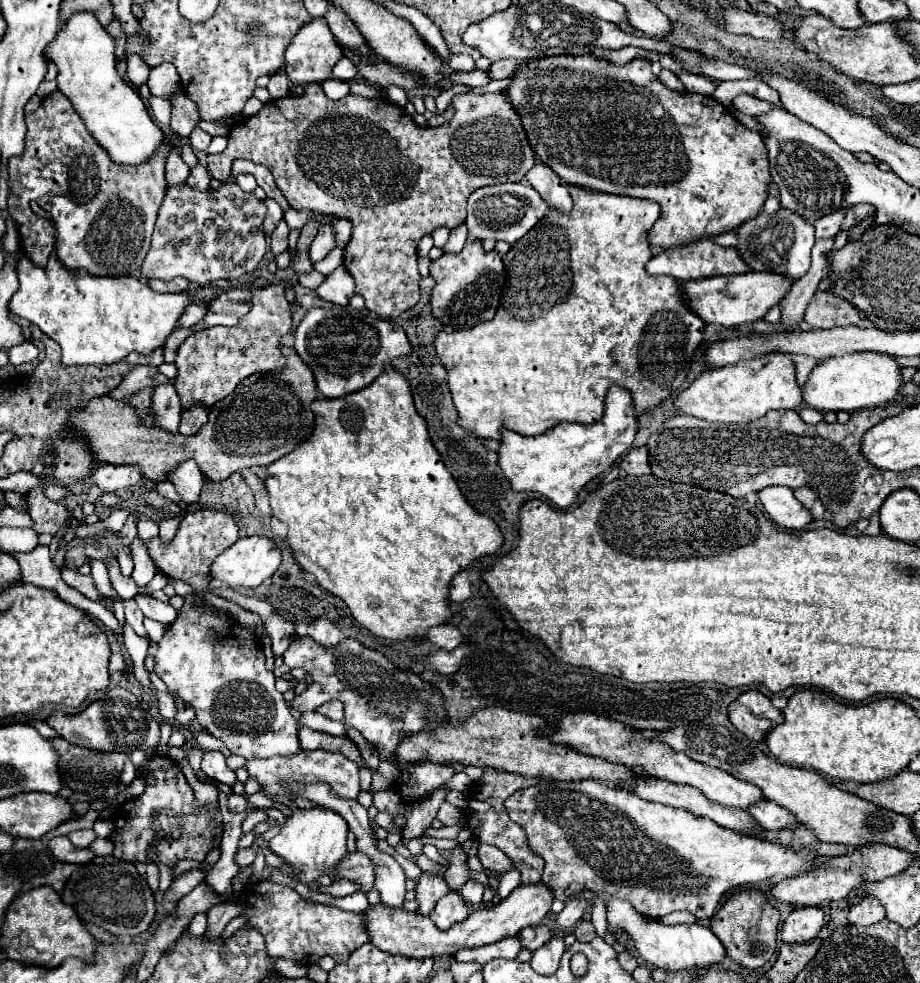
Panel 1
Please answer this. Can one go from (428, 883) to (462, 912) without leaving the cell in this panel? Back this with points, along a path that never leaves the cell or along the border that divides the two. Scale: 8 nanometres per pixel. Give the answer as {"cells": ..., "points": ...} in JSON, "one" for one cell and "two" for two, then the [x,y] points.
{"cells":"two","points":[[429,917],[429,914],[431,914],[431,912],[433,911],[434,905],[437,905],[437,902],[443,896],[446,896],[450,891]]}

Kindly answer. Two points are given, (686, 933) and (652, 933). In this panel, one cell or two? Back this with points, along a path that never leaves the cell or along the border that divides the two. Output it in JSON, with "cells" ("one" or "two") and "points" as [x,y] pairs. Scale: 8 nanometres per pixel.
{"cells":"one","points":[[669,934]]}

